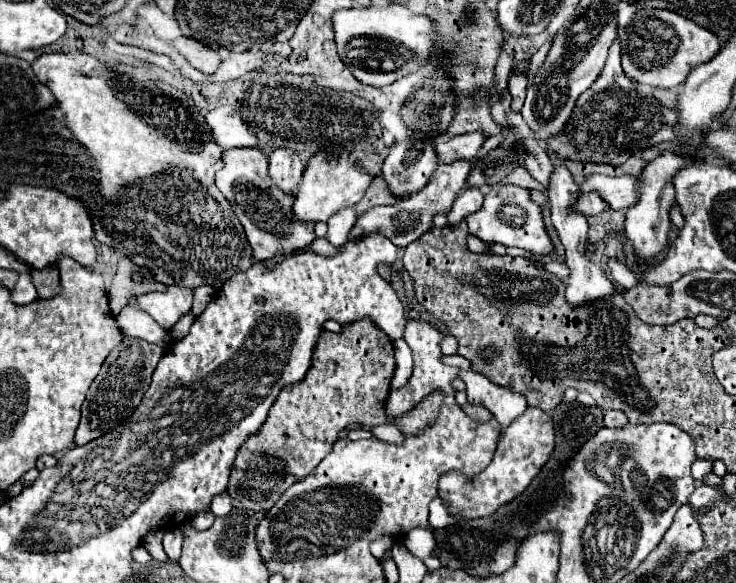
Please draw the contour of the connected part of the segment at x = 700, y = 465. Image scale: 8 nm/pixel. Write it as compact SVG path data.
M695 460L693 462L693 468L691 468L691 474L693 474L693 478L699 482L699 484L703 484L703 478L705 476L709 476L713 472L713 462L711 460Z

